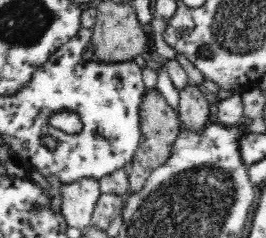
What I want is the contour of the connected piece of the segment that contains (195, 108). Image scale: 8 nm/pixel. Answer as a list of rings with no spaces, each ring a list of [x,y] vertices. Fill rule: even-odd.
[[[188,82],[179,90],[177,103],[179,105],[179,119],[184,127],[197,131],[209,122],[208,108],[210,108],[210,103],[196,83],[190,84]]]

